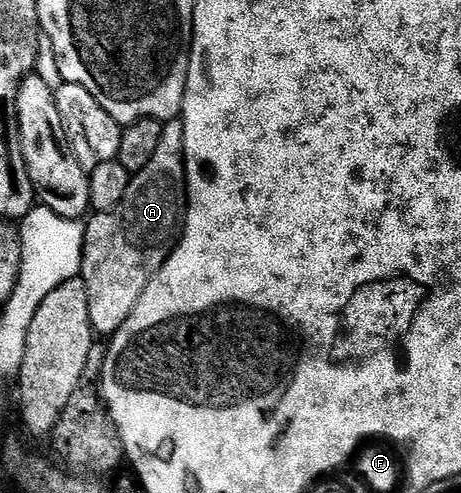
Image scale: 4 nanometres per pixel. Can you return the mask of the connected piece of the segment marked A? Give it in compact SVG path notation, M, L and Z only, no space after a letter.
M163 138L148 166L144 166L144 170L131 179L130 190L121 204L110 212L91 215L86 224L80 278L86 283L88 314L99 337L121 333L124 322L132 314L136 302L140 302L148 282L162 269L180 235L186 207L186 166L179 148L177 139Z

